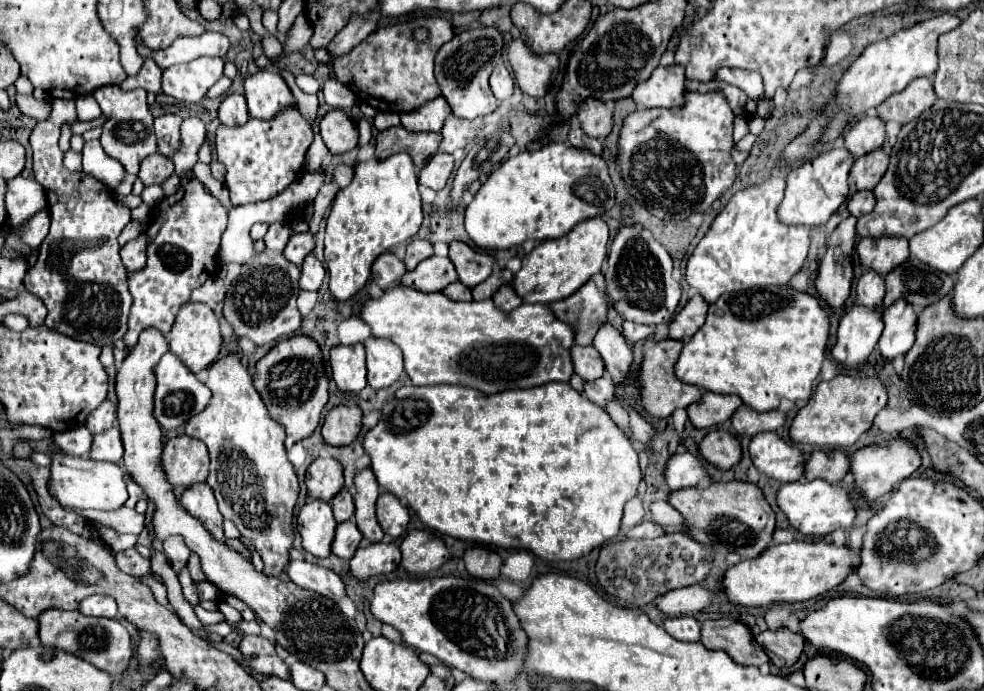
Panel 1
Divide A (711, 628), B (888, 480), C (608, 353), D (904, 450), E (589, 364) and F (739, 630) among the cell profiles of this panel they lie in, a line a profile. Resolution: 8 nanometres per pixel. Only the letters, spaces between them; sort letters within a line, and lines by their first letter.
A F
B D
C
E

